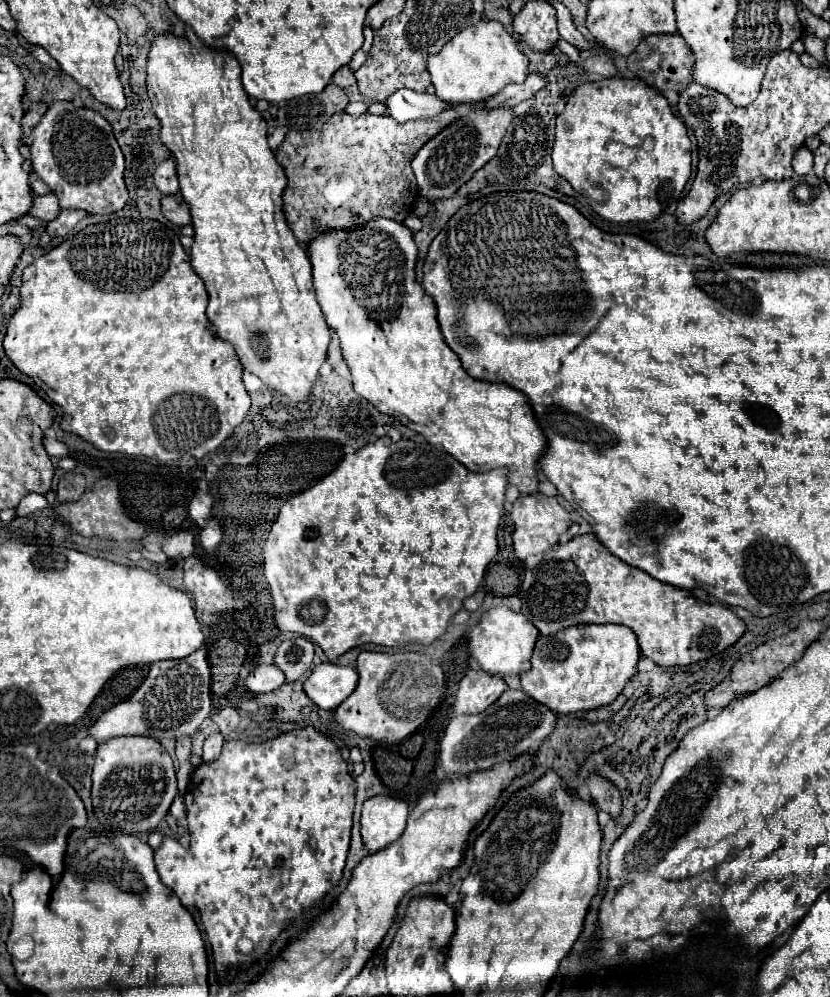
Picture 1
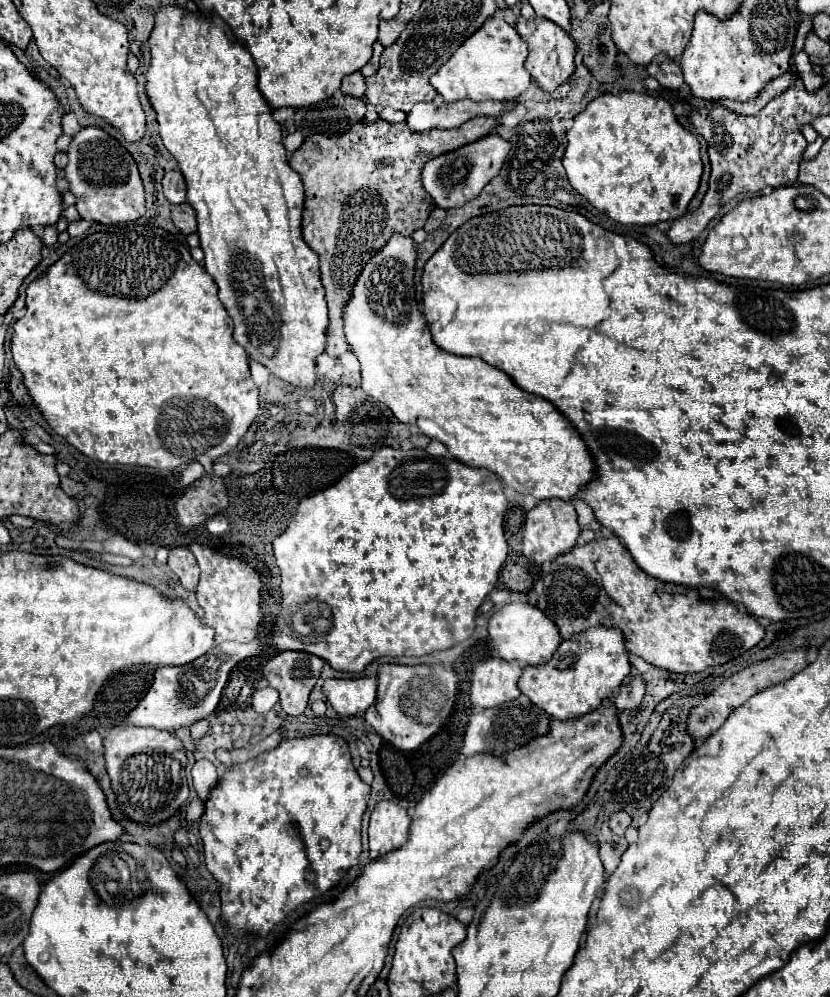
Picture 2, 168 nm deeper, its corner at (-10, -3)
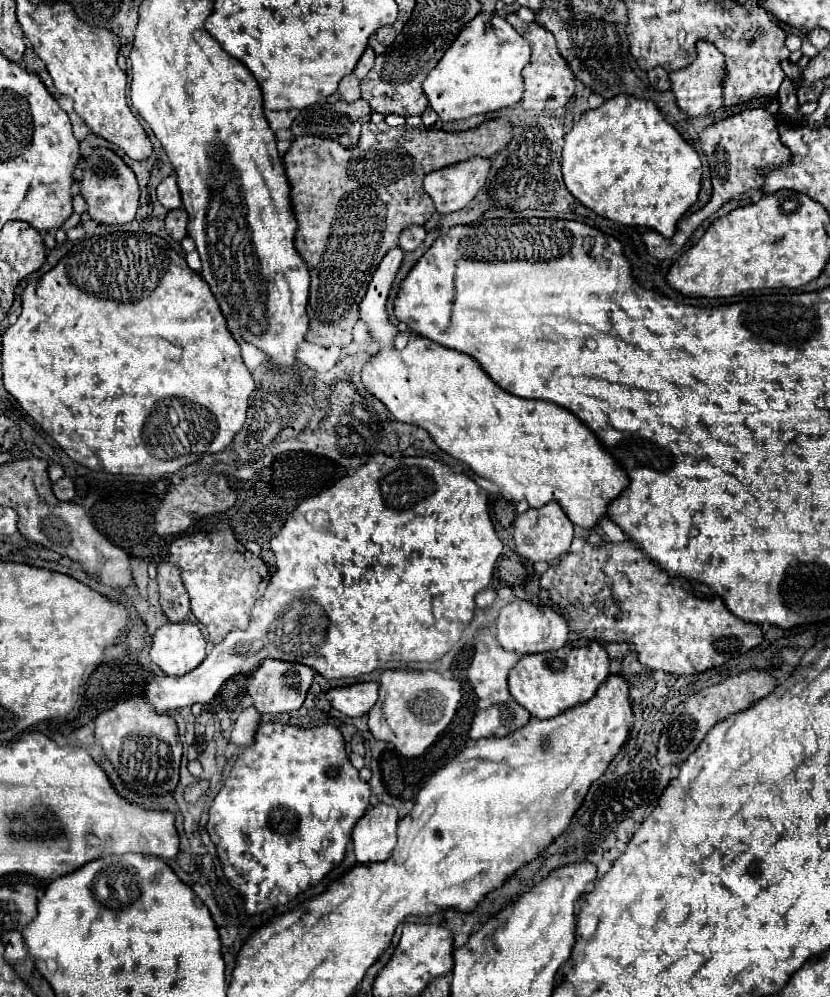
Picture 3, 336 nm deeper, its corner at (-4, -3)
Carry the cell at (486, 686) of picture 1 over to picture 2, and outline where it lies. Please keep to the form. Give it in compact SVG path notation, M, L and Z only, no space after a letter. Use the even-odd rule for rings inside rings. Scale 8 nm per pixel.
M489 656L473 668L471 702L481 708L493 708L521 696L517 680L523 668L519 662L507 662L499 656Z

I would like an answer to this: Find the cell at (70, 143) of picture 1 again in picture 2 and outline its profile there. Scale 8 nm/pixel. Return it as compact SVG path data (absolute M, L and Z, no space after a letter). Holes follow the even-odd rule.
M83 128L73 138L67 154L69 164L63 172L69 180L69 190L77 198L75 206L83 220L113 226L121 222L135 222L145 214L145 194L137 164L113 136L101 128Z

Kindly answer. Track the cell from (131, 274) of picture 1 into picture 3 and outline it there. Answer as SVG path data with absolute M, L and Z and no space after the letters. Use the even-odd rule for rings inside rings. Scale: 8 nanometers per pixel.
M111 232L103 236L93 236L77 242L47 274L39 280L35 292L33 282L23 290L23 312L13 326L3 334L3 382L7 392L21 404L21 408L49 434L53 440L73 458L75 462L109 474L145 474L161 476L167 472L177 472L181 466L197 462L201 456L217 454L225 450L235 434L245 424L245 414L249 406L249 396L255 390L255 382L245 368L239 352L239 344L227 330L227 322L217 306L205 280L193 272L185 258L177 254L165 238L149 236L145 232Z

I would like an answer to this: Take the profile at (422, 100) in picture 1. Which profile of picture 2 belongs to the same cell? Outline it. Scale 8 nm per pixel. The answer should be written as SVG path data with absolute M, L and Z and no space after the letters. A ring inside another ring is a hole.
M461 100L455 104L447 104L443 108L435 108L433 104L415 104L415 108L407 116L407 126L415 132L423 132L429 128L459 128L467 120L475 116L503 116L505 110L515 106L511 104L499 104L499 102L483 102L475 104L469 100Z

